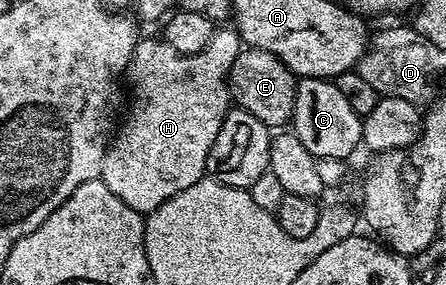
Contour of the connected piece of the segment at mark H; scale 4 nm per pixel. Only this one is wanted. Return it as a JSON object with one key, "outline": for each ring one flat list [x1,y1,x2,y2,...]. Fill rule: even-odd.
{"outline":[[142,38,138,42,127,68,127,79,133,82,133,104,129,107,129,116,126,117,125,124,123,124,123,119,123,122,116,128,115,134,112,136,109,148,106,149,105,156,103,157,103,165,101,166,101,174,99,176,101,182,107,185,107,189,111,189,111,193,115,193,115,197,119,197,119,201,131,205,131,209,148,213,155,210,159,205,163,205,171,197,178,195,183,189,195,185,203,178,207,153,211,153,211,145,215,145,215,137,219,137,219,125,223,125,225,115,231,109,228,81,231,65,235,65,233,55,202,55,201,52,194,55,184,55,183,53,165,55,165,42,160,38]]}

